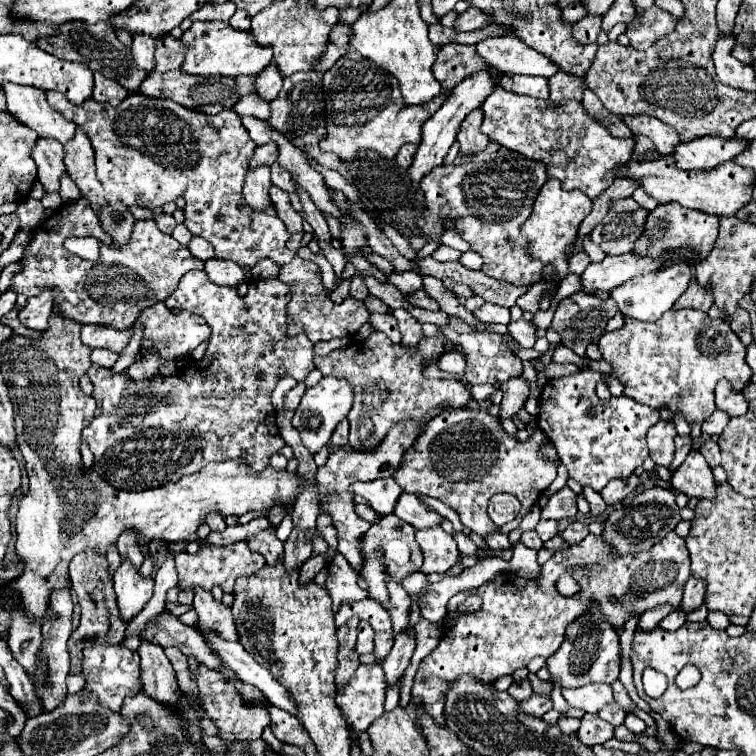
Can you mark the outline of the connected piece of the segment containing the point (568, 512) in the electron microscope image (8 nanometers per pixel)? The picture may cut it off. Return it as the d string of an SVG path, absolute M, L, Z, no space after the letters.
M570 487L560 489L558 493L554 493L548 501L546 507L542 507L542 517L548 519L572 519L576 517L578 507L576 507L576 495Z

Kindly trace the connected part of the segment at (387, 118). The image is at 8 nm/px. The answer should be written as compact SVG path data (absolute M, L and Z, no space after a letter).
M350 49L328 73L324 73L326 105L332 109L328 113L328 137L320 143L322 151L336 153L342 161L352 161L358 151L376 151L384 157L396 157L402 145L422 141L422 125L432 117L446 95L440 93L428 105L414 105L412 115L400 115L408 105L400 93L398 79L388 71L380 69L376 63L364 59L356 49Z

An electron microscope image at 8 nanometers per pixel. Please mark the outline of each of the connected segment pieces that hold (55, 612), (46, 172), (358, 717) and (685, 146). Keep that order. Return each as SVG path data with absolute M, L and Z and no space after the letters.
M62 589L62 591L52 591L50 593L48 611L46 611L44 621L42 621L42 635L44 635L42 651L44 651L44 657L48 661L48 667L50 667L50 685L48 687L38 687L36 685L36 695L40 697L46 711L60 705L60 701L64 701L64 697L66 697L66 675L70 671L66 641L72 635L72 607L74 607L74 603L72 603L72 595L68 591Z
M38 137L32 147L32 159L38 167L38 181L44 185L46 193L56 193L60 189L60 177L66 173L62 157L62 143L50 137Z
M360 665L350 681L336 691L336 705L342 707L354 731L366 731L384 713L384 677L380 665Z
M700 137L696 141L680 143L674 151L676 167L684 171L710 171L736 155L746 151L750 143L746 139L722 139L722 137Z

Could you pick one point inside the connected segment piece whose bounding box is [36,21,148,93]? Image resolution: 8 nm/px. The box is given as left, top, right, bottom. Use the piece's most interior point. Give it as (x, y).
(97, 46)

